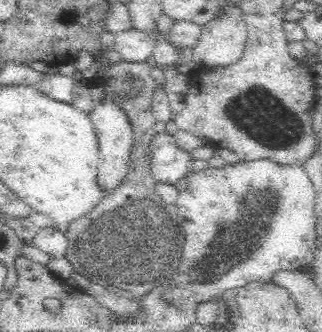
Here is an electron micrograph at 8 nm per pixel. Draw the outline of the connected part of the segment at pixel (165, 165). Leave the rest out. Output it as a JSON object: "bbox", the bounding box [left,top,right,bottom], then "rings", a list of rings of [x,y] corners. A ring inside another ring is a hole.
{"bbox":[149,131,194,185],"rings":[[[165,131],[156,133],[151,139],[149,151],[149,171],[157,183],[174,185],[194,172],[191,153],[180,149]]]}

